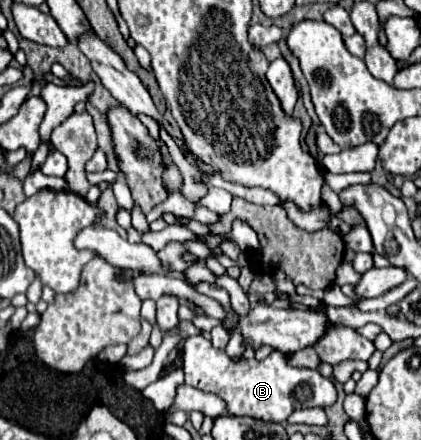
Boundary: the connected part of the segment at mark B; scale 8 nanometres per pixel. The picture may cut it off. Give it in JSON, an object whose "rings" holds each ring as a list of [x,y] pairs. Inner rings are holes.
{"rings":[[[188,337],[182,347],[186,385],[218,395],[230,415],[250,415],[254,419],[284,423],[292,411],[306,407],[328,407],[336,401],[336,389],[330,379],[310,369],[288,367],[284,353],[270,353],[266,359],[234,359],[224,349],[216,349],[212,341]]]}

